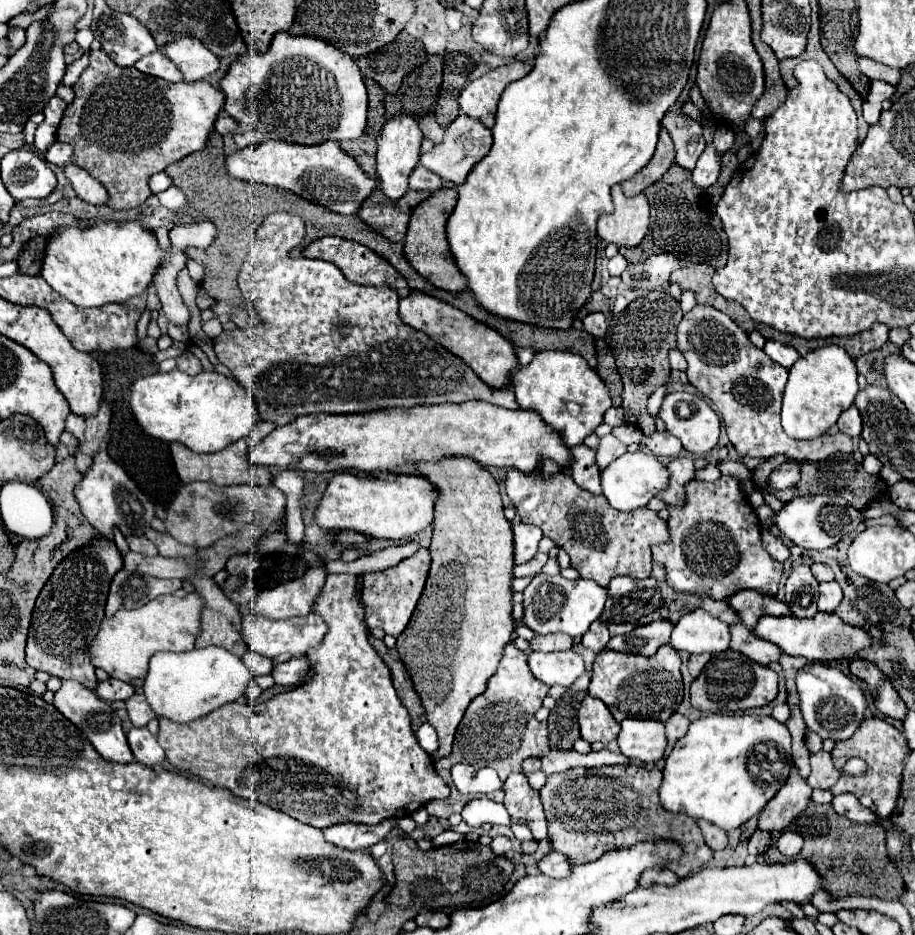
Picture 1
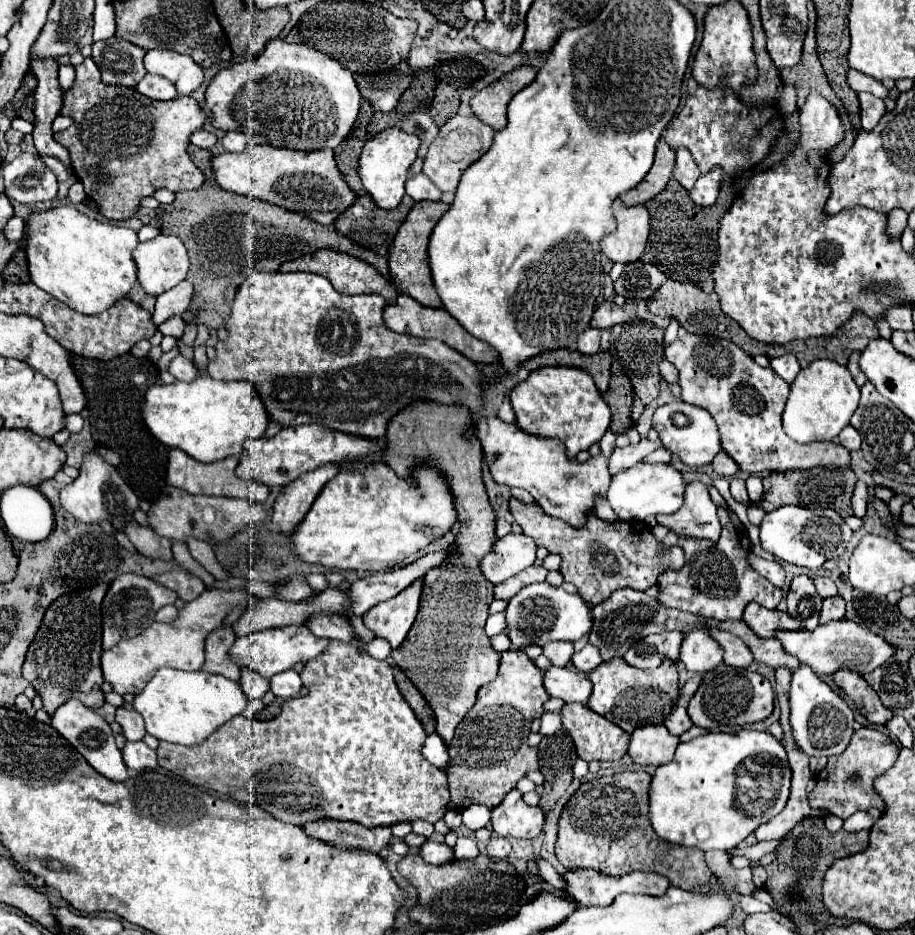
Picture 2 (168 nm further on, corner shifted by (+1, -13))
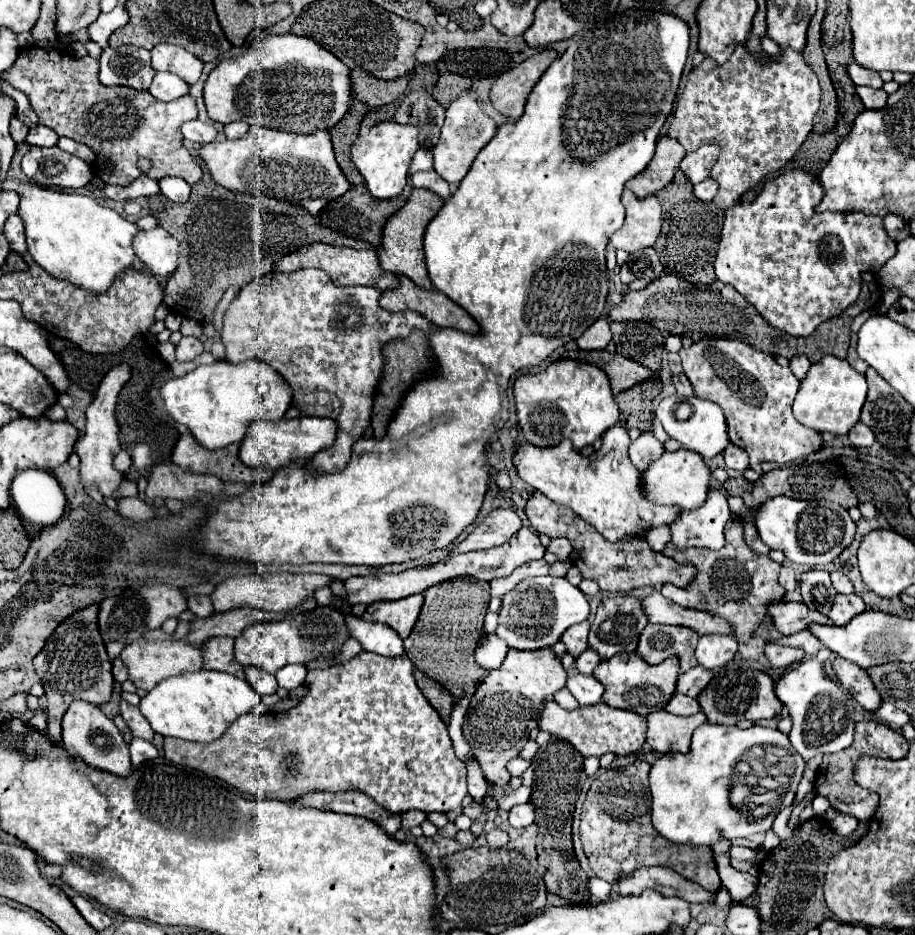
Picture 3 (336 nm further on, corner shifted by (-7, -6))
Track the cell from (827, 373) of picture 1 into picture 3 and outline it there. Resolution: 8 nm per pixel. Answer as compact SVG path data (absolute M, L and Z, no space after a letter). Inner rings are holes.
M825 356L821 362L809 368L805 380L801 382L801 388L793 404L793 414L801 424L813 430L845 436L861 420L861 408L865 404L865 398L867 398L865 376L853 370L847 360Z

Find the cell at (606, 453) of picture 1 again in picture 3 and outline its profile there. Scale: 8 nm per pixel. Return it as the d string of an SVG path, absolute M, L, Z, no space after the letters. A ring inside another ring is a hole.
M643 432L643 434L641 434L635 442L631 442L631 446L629 446L629 458L631 458L631 462L633 462L639 470L649 468L649 464L655 462L663 452L665 452L663 444L661 444L651 432Z

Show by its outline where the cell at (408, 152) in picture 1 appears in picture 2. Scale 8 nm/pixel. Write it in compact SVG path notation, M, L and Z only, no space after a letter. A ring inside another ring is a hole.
M399 127L383 129L381 133L377 133L373 139L365 143L363 153L359 157L359 177L367 193L381 209L395 209L401 203L405 195L407 173L413 161L417 159L417 149L419 149L419 139L415 135L401 131Z

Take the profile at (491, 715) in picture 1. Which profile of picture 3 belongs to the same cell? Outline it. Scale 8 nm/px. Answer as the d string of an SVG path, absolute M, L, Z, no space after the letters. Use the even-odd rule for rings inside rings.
M541 648L537 652L509 650L501 668L489 672L479 682L479 688L471 696L463 734L489 782L507 786L507 762L519 756L521 748L529 740L529 732L539 724L545 702L553 700L553 694L565 686L565 680L567 674L557 654L551 648Z

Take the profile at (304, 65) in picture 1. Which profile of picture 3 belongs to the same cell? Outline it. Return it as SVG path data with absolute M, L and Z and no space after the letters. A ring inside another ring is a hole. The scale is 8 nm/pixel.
M293 34L265 36L251 46L243 56L221 60L205 80L203 100L211 120L229 124L233 120L245 120L247 124L259 124L273 130L313 134L335 126L349 110L351 104L351 82L347 66L331 52L321 48L317 42Z

